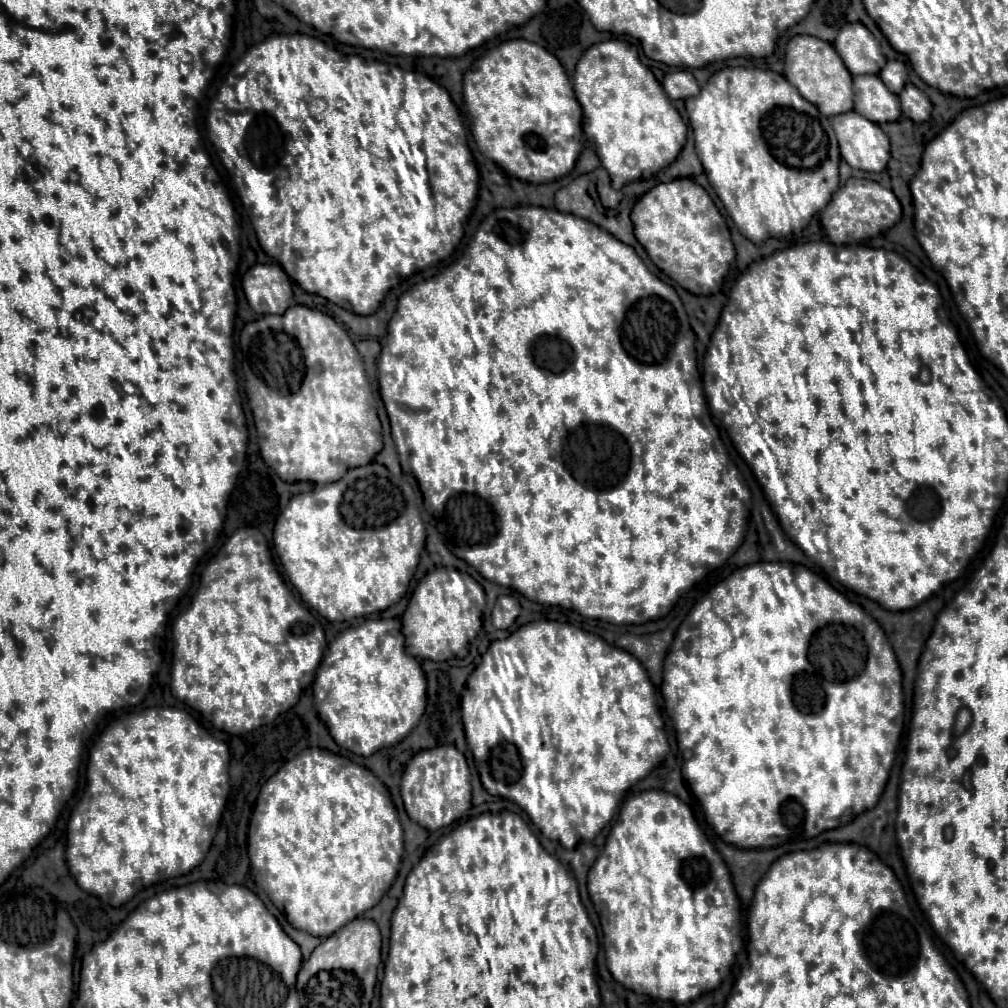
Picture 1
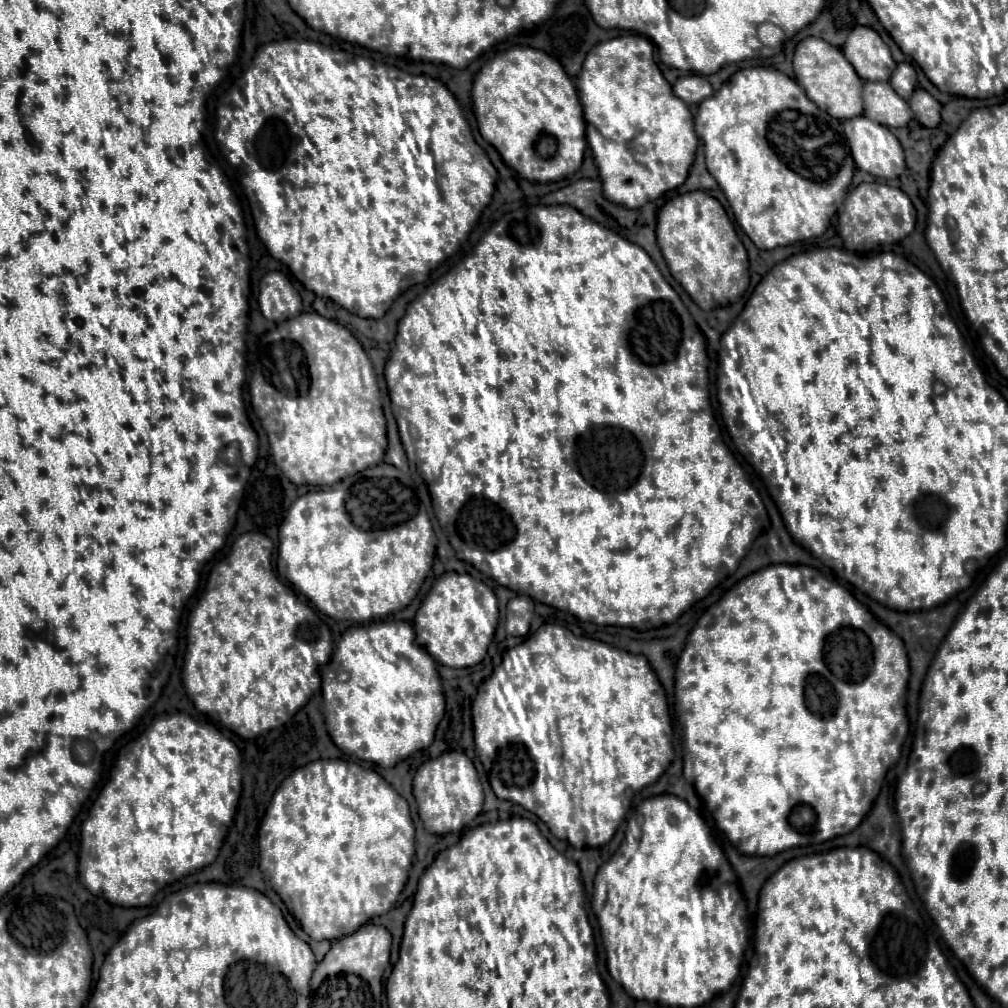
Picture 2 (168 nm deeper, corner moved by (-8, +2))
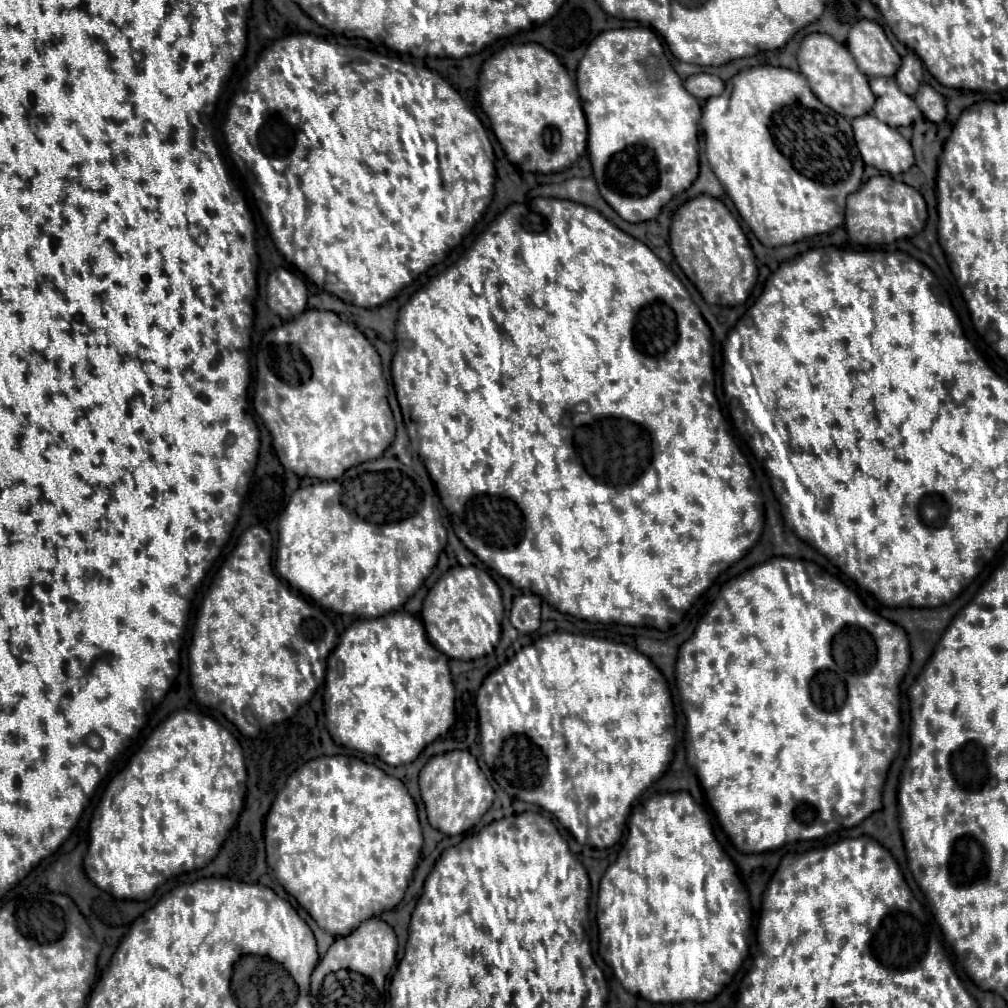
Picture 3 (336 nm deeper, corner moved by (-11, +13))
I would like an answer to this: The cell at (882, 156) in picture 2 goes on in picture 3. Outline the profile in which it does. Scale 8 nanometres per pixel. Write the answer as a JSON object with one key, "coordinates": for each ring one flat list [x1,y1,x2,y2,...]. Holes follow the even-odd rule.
{"coordinates":[[872,113,856,117,852,127,856,145,866,165,872,165,890,175,906,173,914,165,910,141,906,141,896,129,876,119]]}

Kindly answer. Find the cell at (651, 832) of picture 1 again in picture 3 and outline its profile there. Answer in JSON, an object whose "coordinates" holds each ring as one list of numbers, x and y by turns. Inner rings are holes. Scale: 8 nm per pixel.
{"coordinates":[[676,791,676,793,658,793,650,797,644,803,638,803,632,811,630,823,628,823,628,839,618,853,618,859,614,865,608,867,600,881,598,903,597,903,597,925,598,925,598,953,600,957,614,969,614,975,620,979,622,987,630,991,632,995,642,995,642,999,652,1001,652,1003,682,1003,682,1001,712,1001,734,977,738,967,749,953,748,936,755,934,751,928,751,915,759,918,755,910,748,911,748,893,744,885,738,881,738,869,730,861,730,857,722,851,720,843,712,835,710,821,706,811,690,797,686,791]]}

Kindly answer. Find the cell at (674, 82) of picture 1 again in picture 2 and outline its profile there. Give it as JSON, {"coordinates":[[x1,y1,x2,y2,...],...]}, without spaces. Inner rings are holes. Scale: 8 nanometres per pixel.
{"coordinates":[[689,74,689,76,681,76,673,84,673,92,677,98,681,98,687,104,699,104,703,98,713,94,713,88,703,76]]}

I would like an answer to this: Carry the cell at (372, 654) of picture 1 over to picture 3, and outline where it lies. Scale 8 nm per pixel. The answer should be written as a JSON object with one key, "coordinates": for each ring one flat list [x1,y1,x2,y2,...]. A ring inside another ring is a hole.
{"coordinates":[[394,611,376,619,358,619,356,623,352,623,346,633,340,637,340,643,336,647,336,651,332,651,332,655,328,657,328,673,326,673,326,729,332,735,334,743,360,751,360,753,368,753,368,755,376,755,380,757,386,765,406,765,412,763,426,745,430,745,432,741,436,741,438,737,446,735,448,729,452,727,456,719,456,711,454,711,454,683,452,683,452,675,450,675,450,667,448,667,448,657,440,651,436,651,432,647,432,643,426,637,424,631,424,623,416,617,410,615,406,611]]}

